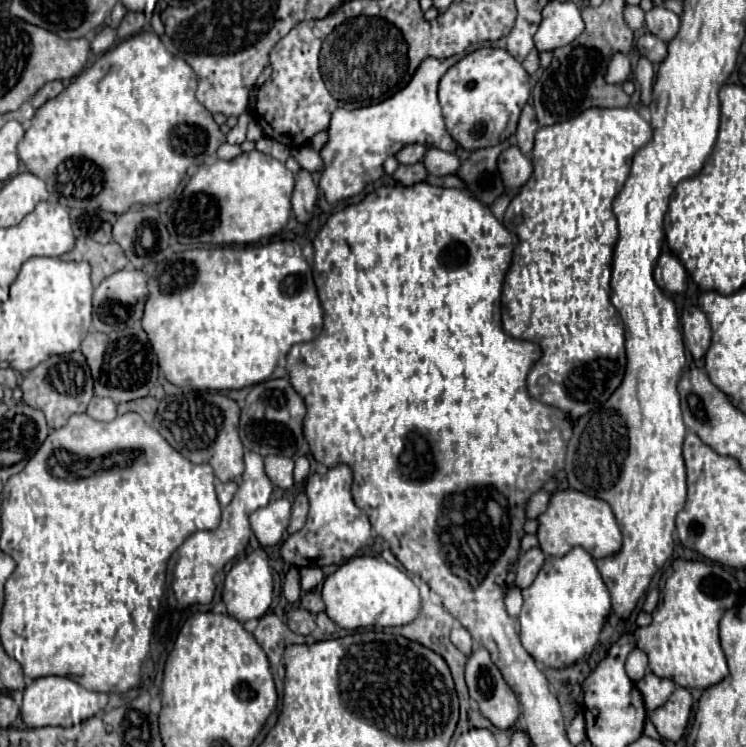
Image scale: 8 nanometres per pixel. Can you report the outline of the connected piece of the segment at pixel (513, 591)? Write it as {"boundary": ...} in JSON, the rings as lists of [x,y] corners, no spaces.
{"boundary":[[[510,587],[506,597],[504,597],[504,603],[506,603],[508,615],[516,619],[518,613],[520,613],[520,607],[522,607],[522,593],[520,593],[520,589],[518,587]]]}

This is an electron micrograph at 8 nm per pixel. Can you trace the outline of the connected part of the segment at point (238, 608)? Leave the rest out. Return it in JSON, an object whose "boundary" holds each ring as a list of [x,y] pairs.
{"boundary":[[[256,549],[244,559],[236,561],[234,567],[226,573],[222,601],[226,603],[228,615],[238,619],[240,623],[246,623],[250,619],[260,619],[268,611],[272,603],[272,569],[268,563],[268,555],[262,549]]]}

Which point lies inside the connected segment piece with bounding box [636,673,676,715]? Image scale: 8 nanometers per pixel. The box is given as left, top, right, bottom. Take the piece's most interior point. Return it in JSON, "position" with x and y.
{"position":[655,691]}

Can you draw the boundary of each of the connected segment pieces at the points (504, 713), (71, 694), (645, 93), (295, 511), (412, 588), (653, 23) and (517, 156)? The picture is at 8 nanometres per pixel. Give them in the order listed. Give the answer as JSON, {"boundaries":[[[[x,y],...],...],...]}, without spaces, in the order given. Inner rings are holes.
{"boundaries":[[[[476,647],[476,649],[472,651],[472,655],[468,657],[468,661],[466,661],[466,685],[468,685],[470,697],[478,703],[480,713],[482,713],[484,717],[488,717],[488,719],[490,719],[496,727],[500,727],[500,729],[510,729],[510,727],[514,727],[514,721],[516,721],[516,717],[520,715],[518,699],[516,699],[516,695],[512,693],[512,689],[508,687],[508,683],[502,679],[498,667],[492,663],[490,653],[488,653],[484,647]]],[[[40,677],[24,689],[20,707],[28,727],[70,727],[72,707],[80,699],[82,687],[68,677]]],[[[641,56],[636,68],[636,79],[641,85],[640,105],[642,107],[648,107],[652,101],[652,84],[655,75],[653,64],[646,57]]],[[[300,493],[296,497],[296,501],[292,503],[292,519],[290,519],[290,525],[288,525],[288,533],[296,533],[304,527],[306,523],[306,515],[308,515],[308,499],[304,493]]],[[[370,555],[352,557],[336,573],[328,575],[322,589],[326,615],[344,629],[408,625],[420,613],[420,593],[414,581],[398,567]]],[[[654,7],[646,13],[646,27],[652,35],[656,35],[658,39],[668,43],[678,33],[680,17],[666,7]]],[[[512,145],[498,157],[498,171],[506,189],[518,189],[532,175],[532,163],[516,145]]]]}

